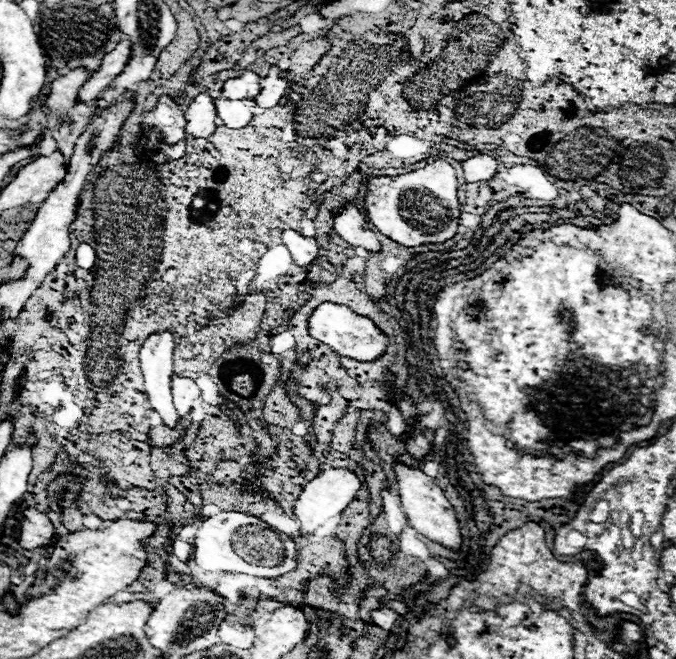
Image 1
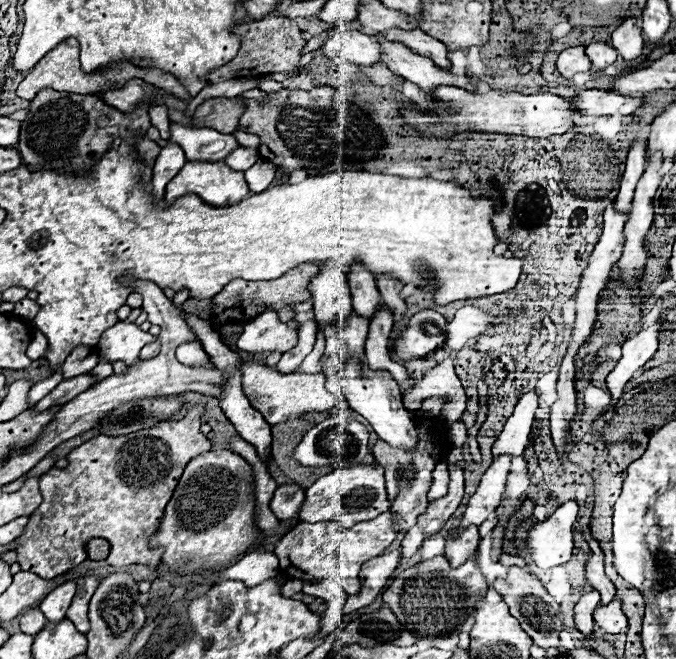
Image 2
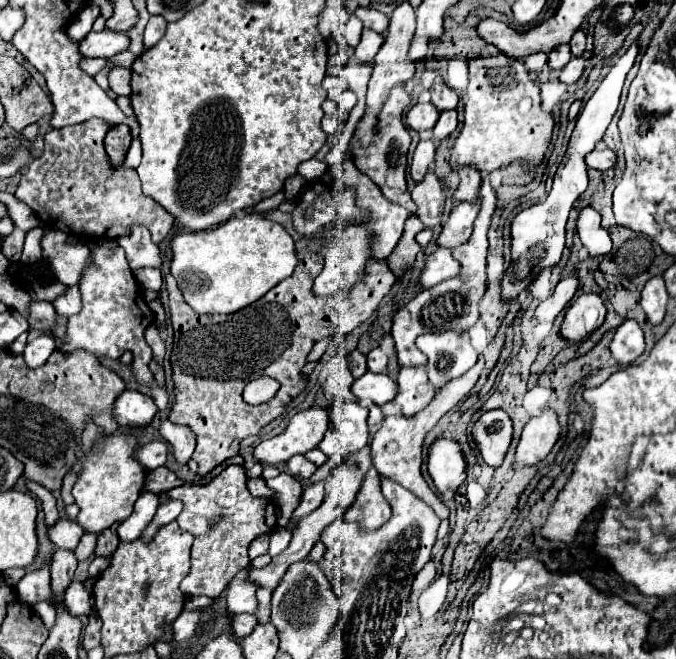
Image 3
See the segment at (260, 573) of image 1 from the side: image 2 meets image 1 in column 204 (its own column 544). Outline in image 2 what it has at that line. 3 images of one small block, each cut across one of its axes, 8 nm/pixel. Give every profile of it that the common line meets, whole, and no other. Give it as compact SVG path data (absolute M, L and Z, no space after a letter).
M574 500L564 502L544 522L536 522L528 528L524 550L530 554L536 566L548 570L570 562L572 558L572 524L576 520L578 506Z

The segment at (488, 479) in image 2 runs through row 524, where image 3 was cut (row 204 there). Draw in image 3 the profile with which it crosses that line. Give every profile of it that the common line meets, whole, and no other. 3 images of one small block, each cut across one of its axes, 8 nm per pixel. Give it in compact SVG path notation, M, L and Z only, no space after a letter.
M480 200L476 204L464 202L464 204L458 204L456 208L452 208L448 222L442 226L442 232L436 238L436 244L440 248L454 248L454 246L464 244L470 238L472 222L478 214L478 208L480 208Z

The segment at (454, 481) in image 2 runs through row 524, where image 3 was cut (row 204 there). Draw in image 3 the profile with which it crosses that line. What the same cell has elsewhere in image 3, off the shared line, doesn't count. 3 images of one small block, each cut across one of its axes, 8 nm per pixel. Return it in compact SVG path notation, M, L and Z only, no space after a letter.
M428 172L424 176L422 182L416 184L416 188L412 190L412 202L416 204L416 216L422 220L424 226L434 228L440 224L440 214L444 208L444 192L442 192L442 182Z

